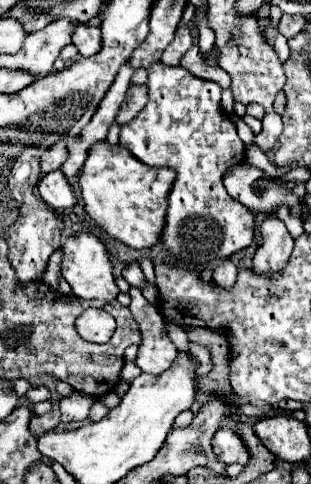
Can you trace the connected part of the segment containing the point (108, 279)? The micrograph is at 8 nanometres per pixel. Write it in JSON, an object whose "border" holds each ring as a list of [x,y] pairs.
{"border":[[[82,231],[72,235],[64,245],[64,261],[62,261],[62,277],[70,283],[72,293],[82,299],[96,299],[96,297],[118,297],[120,289],[116,285],[114,267],[110,261],[108,247],[90,231]]]}

